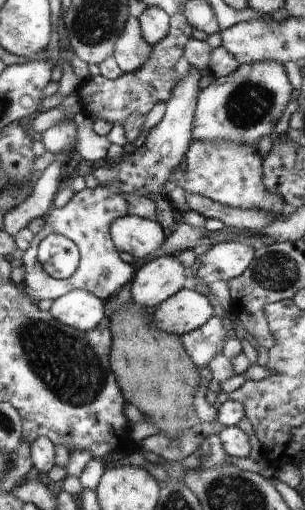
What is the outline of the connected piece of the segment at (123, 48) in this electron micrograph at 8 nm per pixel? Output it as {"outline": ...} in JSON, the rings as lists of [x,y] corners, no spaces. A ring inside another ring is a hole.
{"outline":[[[129,16],[114,48],[114,59],[122,74],[141,69],[149,60],[153,49],[142,35],[140,21]]]}

